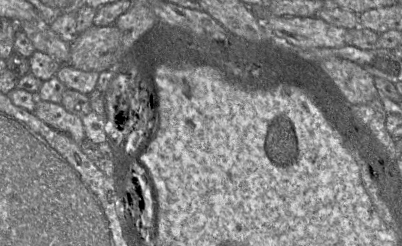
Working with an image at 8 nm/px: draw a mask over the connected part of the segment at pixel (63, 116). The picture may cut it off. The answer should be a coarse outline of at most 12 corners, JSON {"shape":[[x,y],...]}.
{"shape":[[37,99],[34,114],[78,144],[82,118],[61,104]]}

